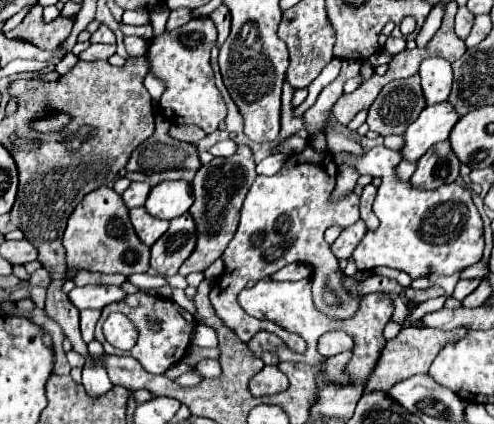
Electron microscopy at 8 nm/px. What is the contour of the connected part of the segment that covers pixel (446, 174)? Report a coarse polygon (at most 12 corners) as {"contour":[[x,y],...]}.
{"contour":[[448,140],[418,160],[412,186],[434,190],[460,174]]}

